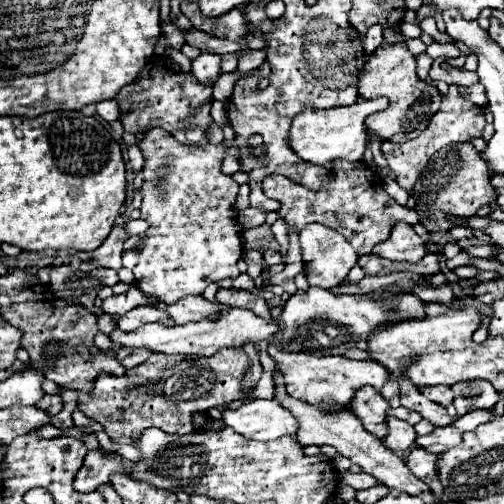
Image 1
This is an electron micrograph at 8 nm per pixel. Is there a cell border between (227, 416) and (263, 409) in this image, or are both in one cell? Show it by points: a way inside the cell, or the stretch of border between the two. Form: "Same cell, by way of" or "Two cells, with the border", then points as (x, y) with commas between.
Same cell, by way of (260, 416)

